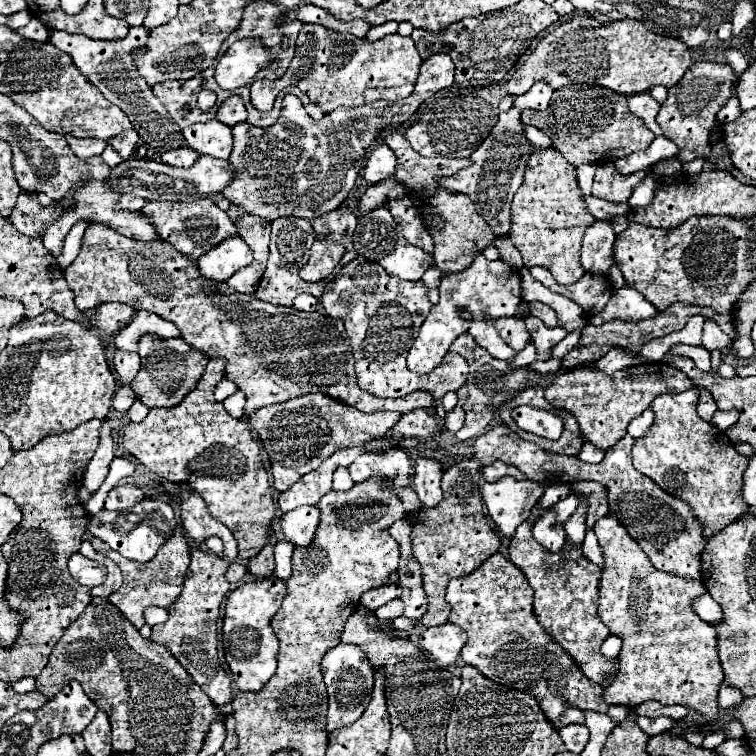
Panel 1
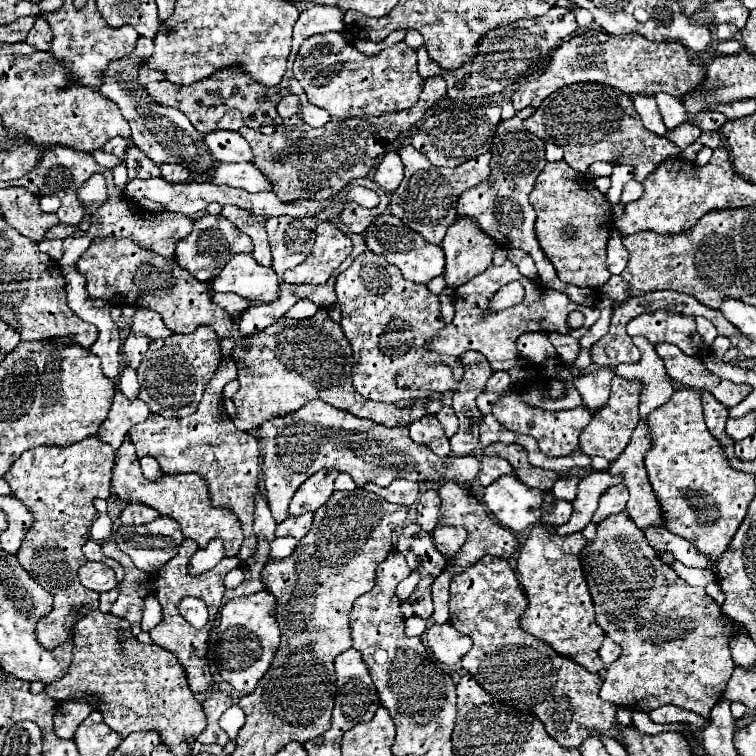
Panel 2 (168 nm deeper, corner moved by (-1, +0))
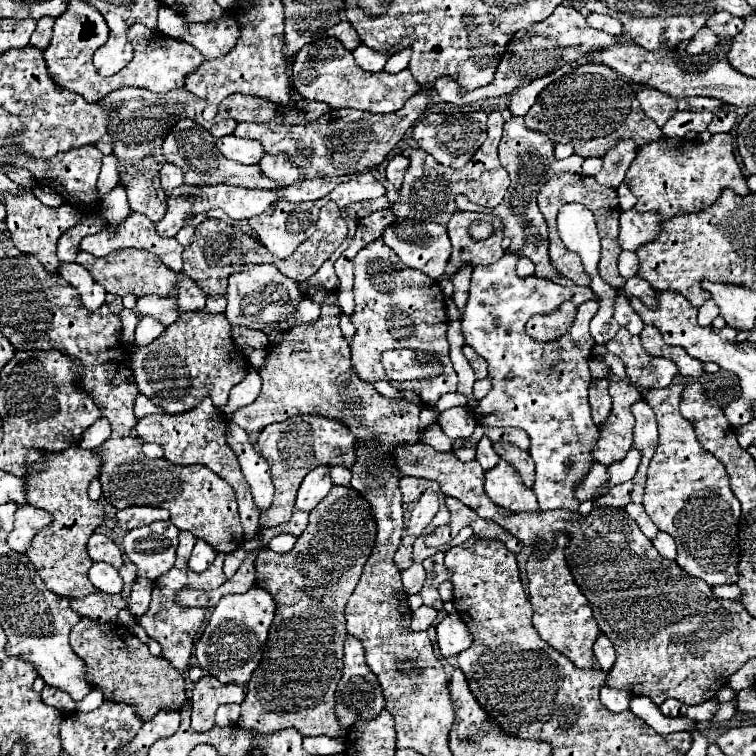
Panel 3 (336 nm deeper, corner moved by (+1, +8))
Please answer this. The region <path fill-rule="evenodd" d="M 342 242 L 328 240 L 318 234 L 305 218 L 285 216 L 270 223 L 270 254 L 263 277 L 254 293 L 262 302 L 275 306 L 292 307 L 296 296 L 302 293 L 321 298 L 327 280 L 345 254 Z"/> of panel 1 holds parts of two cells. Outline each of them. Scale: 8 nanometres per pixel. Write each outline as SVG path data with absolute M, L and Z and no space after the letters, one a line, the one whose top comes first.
M285 216L270 223L270 254L263 277L259 281L254 293L255 298L262 302L270 302L275 306L292 307L296 296L302 293L311 294L314 298L321 298L327 280L321 282L305 282L299 278L299 270L309 261L311 246L316 240L324 239L305 218Z
M328 239L316 240L310 249L310 258L299 270L299 278L305 282L321 282L329 278L345 254L342 242Z

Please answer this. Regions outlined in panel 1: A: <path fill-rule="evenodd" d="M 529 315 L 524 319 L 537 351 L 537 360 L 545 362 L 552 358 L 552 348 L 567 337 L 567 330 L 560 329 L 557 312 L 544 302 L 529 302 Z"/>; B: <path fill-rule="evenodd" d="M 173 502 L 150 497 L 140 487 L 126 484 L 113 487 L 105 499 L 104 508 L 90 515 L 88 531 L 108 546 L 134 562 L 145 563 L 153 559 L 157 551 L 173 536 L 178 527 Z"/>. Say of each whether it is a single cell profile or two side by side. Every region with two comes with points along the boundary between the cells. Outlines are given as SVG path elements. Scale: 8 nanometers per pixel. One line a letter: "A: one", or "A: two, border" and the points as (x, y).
A: two, border (529, 315), (534, 315), (549, 327), (558, 328)
B: two, border (146, 495), (141, 501), (138, 501), (124, 511), (109, 510), (104, 507)

